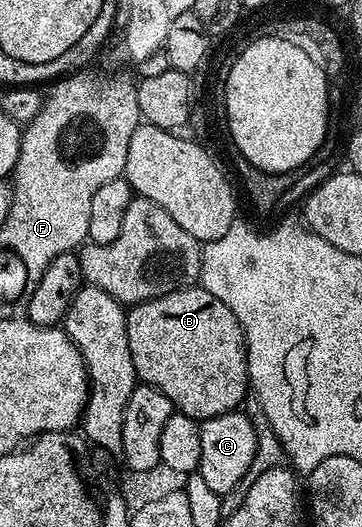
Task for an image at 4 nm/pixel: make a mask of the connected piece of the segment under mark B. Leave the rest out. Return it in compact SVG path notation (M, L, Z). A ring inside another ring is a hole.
M193 286L191 288L179 288L176 292L166 294L162 298L154 298L141 304L131 305L127 309L126 315L128 318L126 322L126 338L130 338L130 358L134 358L134 370L137 377L143 383L162 390L162 394L166 394L166 398L170 398L175 411L186 414L198 422L203 422L214 418L218 414L237 411L243 405L245 397L250 392L250 385L248 383L248 347L244 344L242 326L238 322L238 318L234 318L230 306L226 306L226 302L214 298L214 294L210 294L202 286Z

